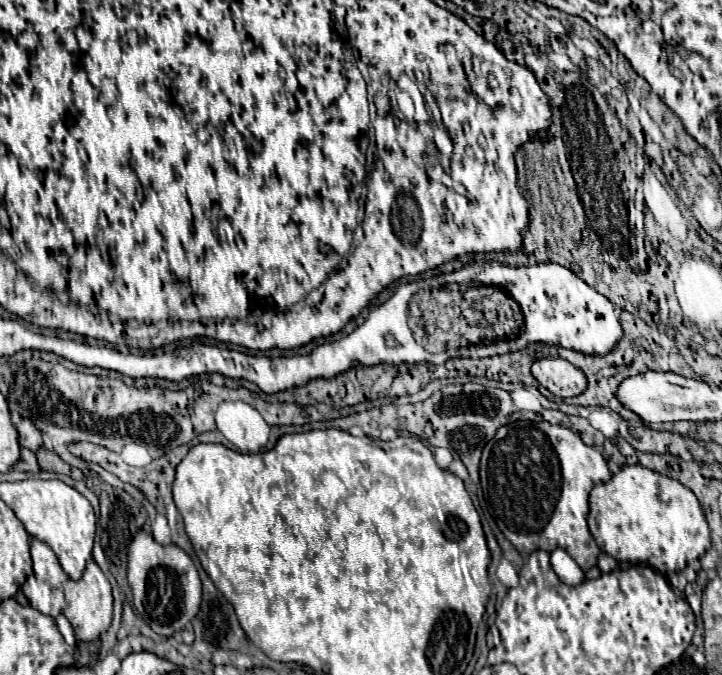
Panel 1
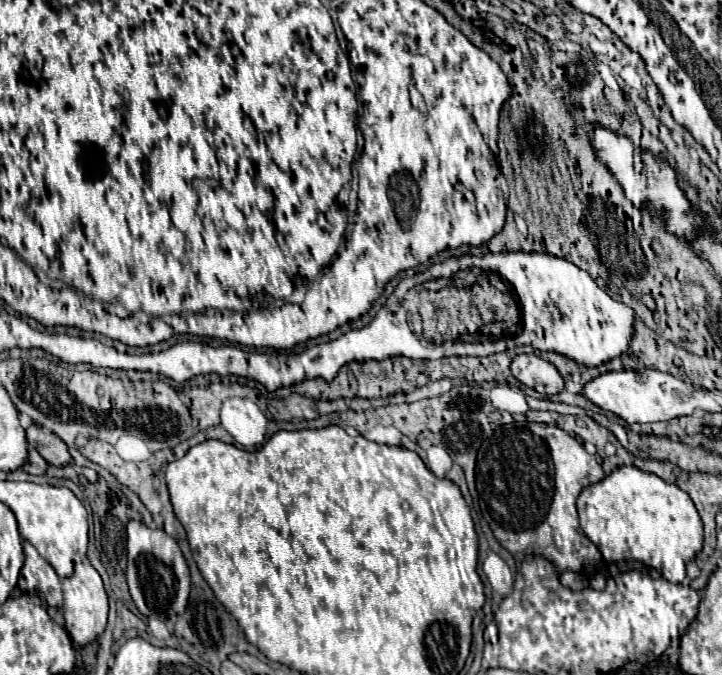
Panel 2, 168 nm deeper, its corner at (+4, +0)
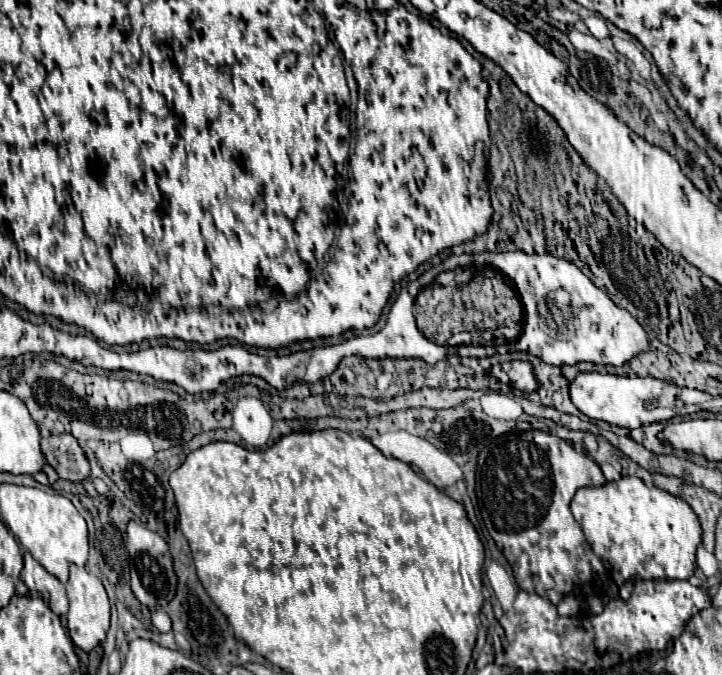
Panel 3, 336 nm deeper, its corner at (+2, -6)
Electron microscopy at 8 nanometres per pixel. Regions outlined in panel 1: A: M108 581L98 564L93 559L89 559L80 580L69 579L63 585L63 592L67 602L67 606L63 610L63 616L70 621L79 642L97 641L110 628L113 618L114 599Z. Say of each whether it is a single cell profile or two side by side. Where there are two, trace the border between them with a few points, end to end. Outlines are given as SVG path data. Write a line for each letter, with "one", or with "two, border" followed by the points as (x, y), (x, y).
A: one

